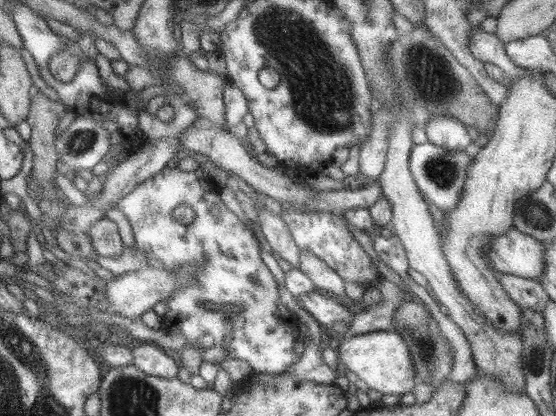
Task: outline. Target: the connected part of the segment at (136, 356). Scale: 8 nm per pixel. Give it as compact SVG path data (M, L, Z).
M133 343L131 351L133 352L131 363L145 374L160 378L177 376L178 364L156 344Z

